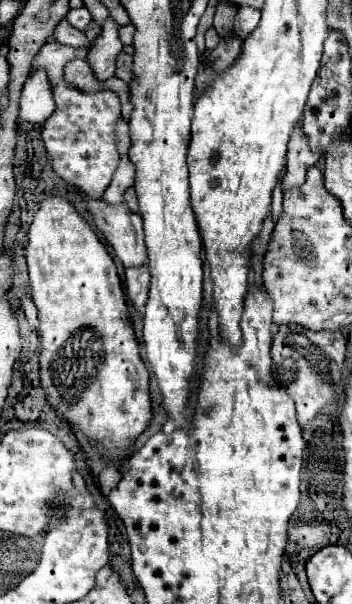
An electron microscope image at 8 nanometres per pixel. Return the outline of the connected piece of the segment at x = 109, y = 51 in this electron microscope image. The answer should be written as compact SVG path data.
M108 18L104 22L102 34L96 38L96 42L92 44L92 48L88 50L88 66L92 68L94 76L104 82L108 78L114 76L114 68L116 68L116 56L122 52L122 42L118 38L118 24Z

